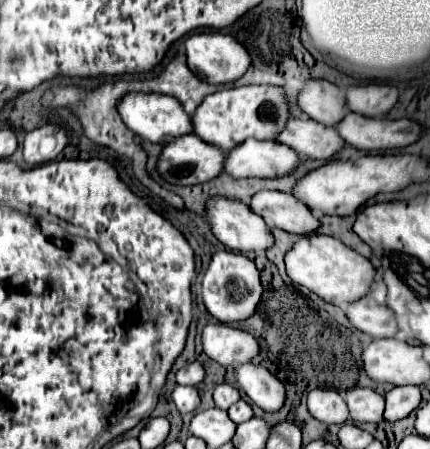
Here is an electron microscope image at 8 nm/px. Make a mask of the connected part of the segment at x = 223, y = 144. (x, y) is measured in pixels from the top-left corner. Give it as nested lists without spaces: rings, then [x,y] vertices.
[[[246,85],[246,87],[232,87],[224,91],[216,91],[200,103],[200,107],[192,115],[192,127],[194,133],[222,151],[228,151],[228,147],[236,147],[236,143],[242,143],[248,137],[256,139],[272,139],[276,131],[284,129],[284,123],[288,119],[288,107],[284,99],[282,87],[272,85]]]

